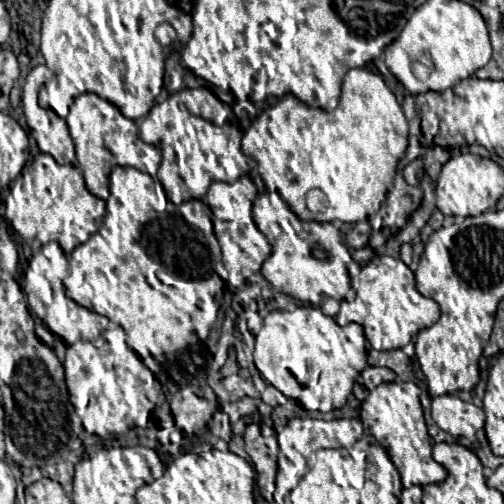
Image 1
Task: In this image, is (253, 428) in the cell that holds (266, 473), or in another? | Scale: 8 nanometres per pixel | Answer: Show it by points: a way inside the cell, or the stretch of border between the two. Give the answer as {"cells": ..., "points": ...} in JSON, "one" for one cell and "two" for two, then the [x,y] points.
{"cells":"one","points":[[251,450]]}

